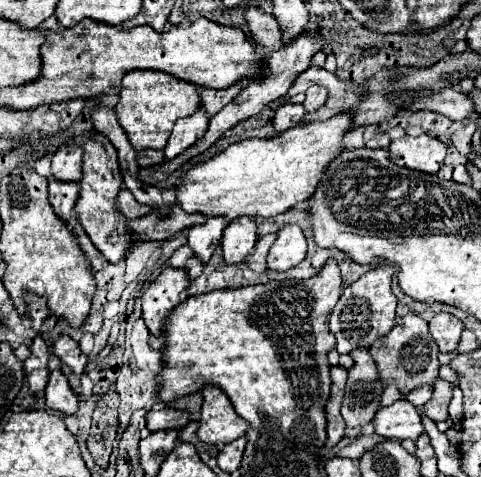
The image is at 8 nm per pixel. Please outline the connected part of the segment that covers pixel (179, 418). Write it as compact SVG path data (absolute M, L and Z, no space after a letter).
M162 408L162 410L150 410L146 414L146 428L150 432L156 430L180 430L190 422L190 414L184 410L174 408Z

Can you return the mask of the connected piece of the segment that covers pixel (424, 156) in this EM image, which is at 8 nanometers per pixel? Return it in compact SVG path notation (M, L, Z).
M420 134L416 138L404 136L400 140L394 140L388 152L394 164L420 170L426 174L436 174L444 164L446 144L428 134Z

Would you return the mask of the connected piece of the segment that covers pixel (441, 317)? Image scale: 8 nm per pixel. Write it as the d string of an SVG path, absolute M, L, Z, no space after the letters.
M438 312L432 320L430 320L430 334L434 338L434 342L438 344L438 350L448 354L456 350L456 344L460 340L460 334L464 330L464 324L446 312Z

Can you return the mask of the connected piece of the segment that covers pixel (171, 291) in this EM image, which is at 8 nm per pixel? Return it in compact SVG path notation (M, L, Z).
M164 268L162 274L150 284L150 288L142 294L142 318L150 330L150 334L160 336L164 324L172 312L180 304L182 292L188 288L188 276L184 268Z

